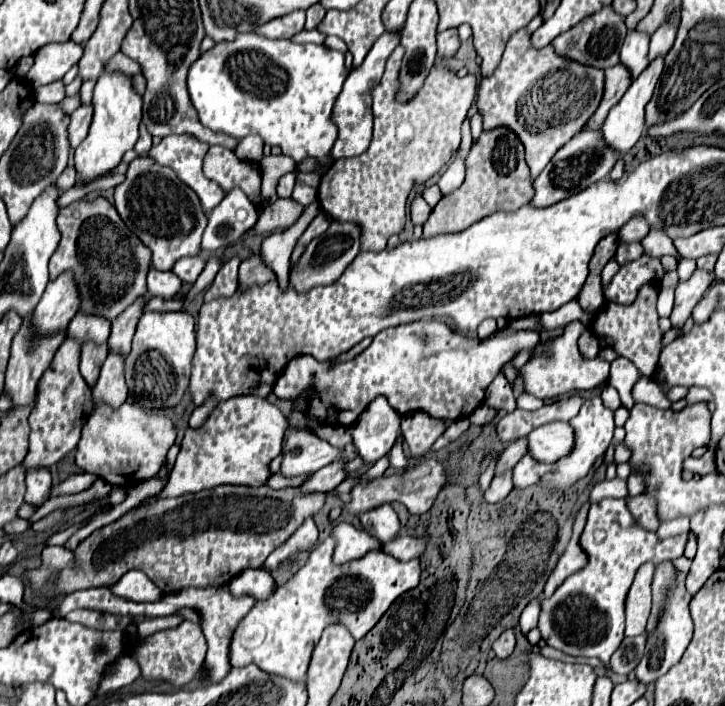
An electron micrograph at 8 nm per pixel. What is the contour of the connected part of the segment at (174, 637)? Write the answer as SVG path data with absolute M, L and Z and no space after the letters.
M183 621L177 629L165 629L165 631L159 631L157 635L143 639L141 645L133 651L133 657L139 663L141 675L145 679L149 681L163 679L181 687L181 685L187 685L193 679L193 675L199 671L199 667L205 661L205 653L207 653L207 641L201 633L201 627L197 623Z

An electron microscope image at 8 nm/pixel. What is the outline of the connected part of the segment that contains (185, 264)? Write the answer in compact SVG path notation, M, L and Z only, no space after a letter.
M183 257L183 259L179 259L179 263L175 263L173 273L183 283L193 285L197 281L197 277L201 275L203 269L205 269L205 259L201 259L201 257Z

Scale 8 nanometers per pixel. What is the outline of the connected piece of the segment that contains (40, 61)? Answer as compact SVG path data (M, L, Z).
M67 41L67 43L51 43L47 47L41 47L35 53L35 63L29 69L27 83L31 87L41 87L53 81L63 79L63 75L81 59L83 49L81 45Z

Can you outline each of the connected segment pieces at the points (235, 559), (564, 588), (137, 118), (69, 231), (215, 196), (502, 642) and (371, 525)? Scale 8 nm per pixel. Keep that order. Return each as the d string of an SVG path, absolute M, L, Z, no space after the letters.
M221 485L211 491L199 491L175 499L155 499L125 513L115 523L91 533L75 549L75 561L59 573L53 599L87 587L111 587L129 569L143 571L163 593L175 593L185 587L225 585L245 569L261 569L269 553L287 541L307 517L313 517L323 503L325 495L299 495L299 487L273 491L267 485L259 489Z
M601 499L597 503L591 505L589 509L589 517L587 517L587 525L585 531L581 535L581 549L587 553L587 565L583 569L579 569L577 573L569 575L551 597L543 597L541 599L541 615L539 615L539 631L541 637L545 639L547 645L567 653L567 655L575 655L575 657L597 657L603 663L607 663L611 659L611 655L617 651L617 647L623 641L623 631L625 631L625 597L627 591L633 583L633 577L637 573L637 569L651 561L655 565L659 565L661 561L667 559L677 559L683 555L685 545L687 545L687 533L683 535L675 535L675 537L667 537L667 539L659 539L657 533L649 533L645 531L631 515L631 511L627 509L627 501L625 499Z
M103 73L99 79L97 79L97 85L95 85L95 93L93 93L93 109L95 109L95 115L93 115L93 123L91 123L91 129L89 129L89 135L87 139L75 149L75 169L77 169L77 177L87 185L91 181L95 181L97 177L103 177L107 173L111 173L123 159L123 155L133 149L133 145L137 143L137 137L139 137L139 123L141 123L141 97L133 91L131 87L131 77L127 75L119 75L119 73Z
M99 197L91 203L77 201L59 211L57 219L61 231L61 243L49 261L49 277L73 267L75 281L81 293L81 311L97 313L113 321L121 315L139 295L147 293L147 271L151 265L151 251L139 243L139 239L119 219L115 207Z
M169 135L151 147L147 157L171 167L177 177L199 195L205 213L211 213L225 197L225 191L201 171L207 149L209 145L197 141L193 135Z
M507 629L507 631L503 631L503 635L493 643L493 651L495 651L495 655L499 657L499 659L507 659L511 653L513 653L513 649L515 649L515 631L513 629Z
M379 505L371 511L365 511L359 515L359 521L363 525L363 529L377 537L381 543L387 543L391 539L397 537L399 531L399 519L397 513L393 511L391 505Z

